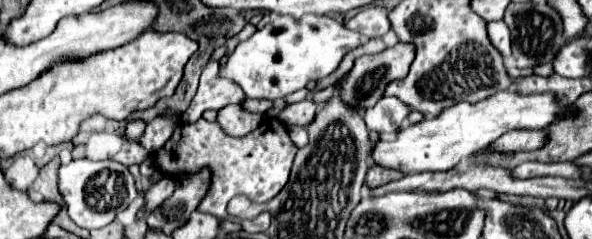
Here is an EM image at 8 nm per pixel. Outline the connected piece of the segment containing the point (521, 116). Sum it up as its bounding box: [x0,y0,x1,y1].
[370,92,566,174]

